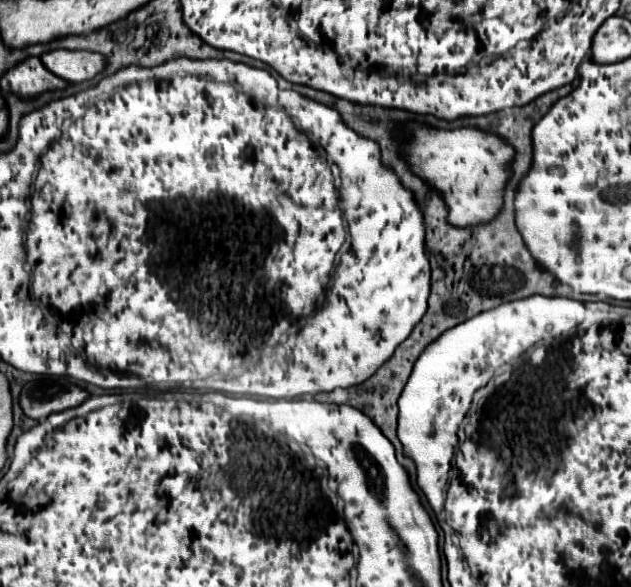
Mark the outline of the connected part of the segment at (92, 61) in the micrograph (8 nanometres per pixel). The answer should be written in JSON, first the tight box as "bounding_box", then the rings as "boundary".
{"bounding_box":[41,49,107,83],"boundary":[[[57,49],[57,51],[45,53],[41,57],[41,61],[49,71],[53,71],[55,75],[59,75],[61,79],[67,79],[71,83],[89,81],[107,67],[105,55],[91,53],[91,51]]]}

